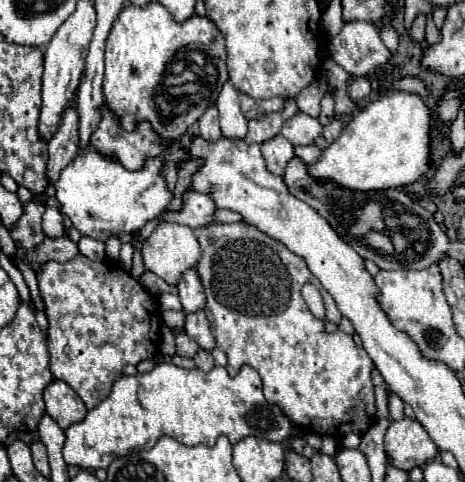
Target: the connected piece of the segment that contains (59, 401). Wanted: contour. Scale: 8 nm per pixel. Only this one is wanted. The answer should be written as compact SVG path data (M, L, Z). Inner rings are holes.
M52 380L44 390L46 414L64 430L74 422L80 422L86 416L86 406L80 396L62 380Z

